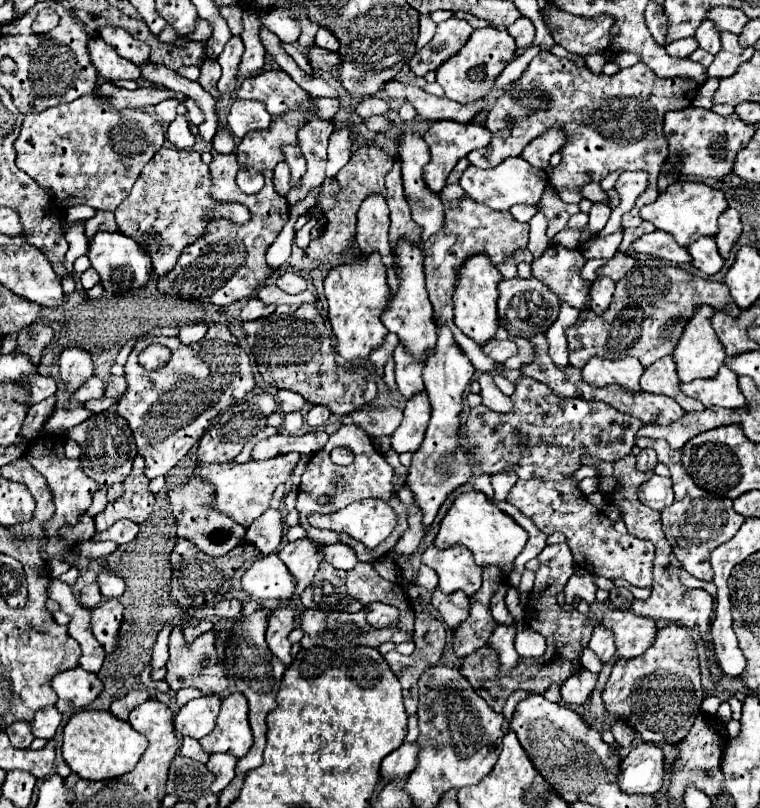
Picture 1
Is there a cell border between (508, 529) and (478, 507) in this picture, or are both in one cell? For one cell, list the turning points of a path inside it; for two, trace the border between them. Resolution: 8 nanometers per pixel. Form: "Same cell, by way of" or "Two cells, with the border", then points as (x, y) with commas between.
Same cell, by way of (497, 536)

